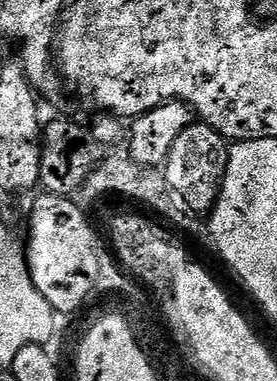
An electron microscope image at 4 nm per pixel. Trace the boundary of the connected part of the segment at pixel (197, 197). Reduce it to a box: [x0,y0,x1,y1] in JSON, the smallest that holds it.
[164,122,229,215]

